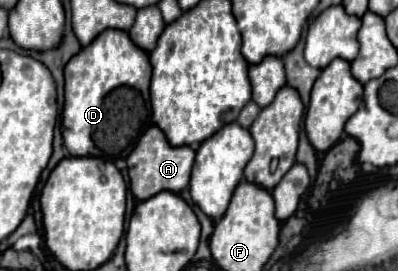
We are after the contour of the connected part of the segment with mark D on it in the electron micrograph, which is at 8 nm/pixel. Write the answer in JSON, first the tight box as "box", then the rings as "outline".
{"box":[63,29,151,161],"outline":[[[105,29],[91,45],[81,49],[65,67],[63,143],[71,157],[97,157],[115,161],[123,157],[147,127],[151,63],[127,33]]]}

